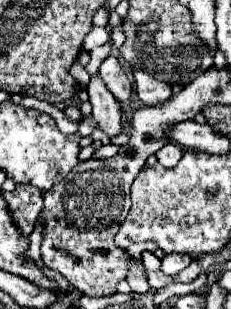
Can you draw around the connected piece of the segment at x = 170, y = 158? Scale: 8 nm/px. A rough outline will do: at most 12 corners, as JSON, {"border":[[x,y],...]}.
{"border":[[167,143],[155,157],[163,167],[175,167],[183,149]]}

